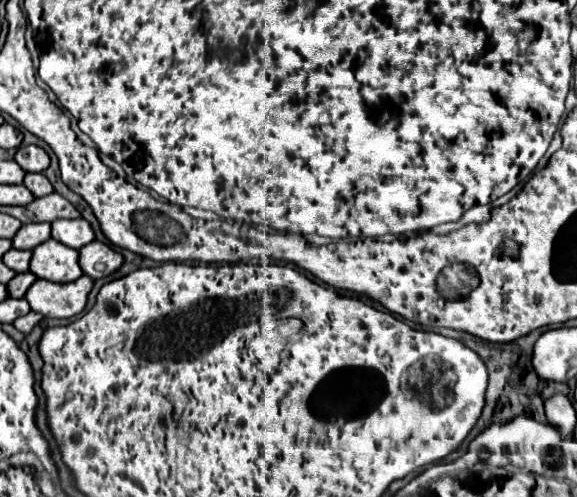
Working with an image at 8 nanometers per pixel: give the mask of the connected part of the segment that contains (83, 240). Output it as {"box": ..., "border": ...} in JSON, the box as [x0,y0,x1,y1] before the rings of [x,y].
{"box":[52,219,94,249],"border":[[[58,219],[56,223],[52,223],[52,239],[72,247],[72,249],[80,249],[88,243],[94,241],[94,231],[90,227],[90,223],[86,219]]]}

